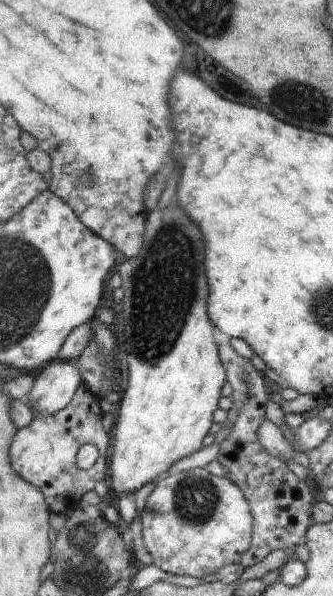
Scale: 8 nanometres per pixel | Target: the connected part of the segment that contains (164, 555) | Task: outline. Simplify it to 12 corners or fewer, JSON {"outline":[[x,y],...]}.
{"outline":[[206,466],[140,515],[167,572],[206,578],[253,545],[250,498]]}

